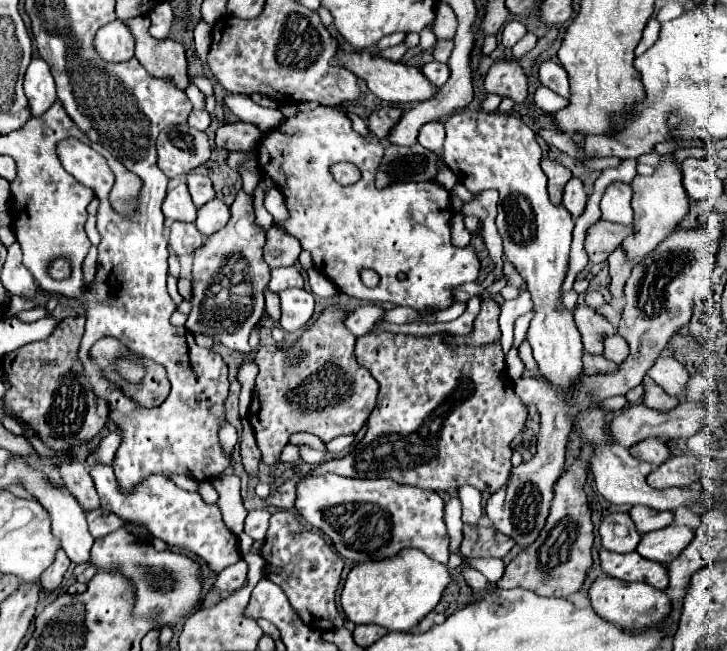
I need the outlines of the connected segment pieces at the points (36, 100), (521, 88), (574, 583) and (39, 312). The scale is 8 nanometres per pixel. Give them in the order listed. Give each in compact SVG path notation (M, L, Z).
M36 57L30 61L24 75L24 95L30 105L32 117L40 117L56 101L56 87L48 63Z
M498 61L490 67L484 85L488 93L508 97L514 103L522 103L526 99L528 77L516 61Z
M584 447L574 461L574 465L562 473L562 477L556 481L554 487L554 499L550 505L550 515L546 521L546 527L542 529L540 537L532 547L518 553L518 557L506 567L502 579L496 583L500 589L528 589L536 595L544 597L568 597L570 593L576 593L586 577L586 571L592 565L592 543L594 543L594 525L590 521L590 509L584 495L584 483L590 473L590 457L592 447Z
M38 307L36 309L23 311L16 315L15 317L18 317L18 319L24 321L24 322L34 322L39 319L42 319L48 315L45 307Z

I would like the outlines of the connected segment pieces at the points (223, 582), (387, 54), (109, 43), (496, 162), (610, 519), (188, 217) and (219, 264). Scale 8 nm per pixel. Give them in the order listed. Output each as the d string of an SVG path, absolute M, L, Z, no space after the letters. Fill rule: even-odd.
M240 559L238 563L228 565L224 571L218 573L218 579L216 579L214 587L220 589L220 591L232 593L232 591L240 589L240 585L246 583L246 573L248 573L248 565Z
M400 43L400 45L396 45L396 47L390 47L390 49L384 49L384 51L380 51L378 55L380 57L384 57L384 59L390 59L390 61L400 61L402 59L402 55L408 51L408 47L404 45L404 43Z
M116 19L98 29L94 35L94 49L108 63L122 63L134 57L134 39L128 27Z
M458 111L456 115L450 115L446 119L446 139L444 139L444 161L452 169L452 173L458 177L458 181L472 193L480 193L484 189L496 189L500 193L498 203L498 217L496 227L502 237L504 245L504 257L512 263L512 267L524 277L526 289L532 295L532 311L534 317L530 321L530 329L526 333L526 341L532 345L534 359L538 363L540 373L558 387L558 393L564 395L582 375L582 341L578 327L574 323L572 311L562 307L562 283L566 279L568 271L568 253L572 243L572 215L560 205L552 205L546 191L546 175L540 169L540 157L542 149L536 143L534 131L524 125L518 117L504 115L504 113L484 113L484 111Z
M612 513L604 517L600 525L600 537L604 549L616 553L632 553L640 541L640 533L636 531L628 513Z
M184 179L174 189L168 191L168 195L162 203L162 211L172 221L194 221L196 219L196 207L190 199Z
M238 191L230 205L232 217L224 229L210 235L206 243L194 253L192 269L192 311L186 327L196 333L206 333L234 351L250 351L248 337L264 315L264 289L270 283L270 267L262 257L266 231L256 225L252 195Z

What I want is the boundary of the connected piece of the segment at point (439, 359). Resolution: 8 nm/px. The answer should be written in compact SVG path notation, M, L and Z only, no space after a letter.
M368 333L358 337L354 349L356 361L366 367L380 383L378 403L368 419L368 431L364 439L340 459L322 461L306 475L296 475L282 483L266 501L280 509L294 509L296 485L306 477L320 477L326 473L342 477L378 479L388 477L396 483L416 485L434 491L458 489L462 485L474 485L480 491L496 493L510 477L510 441L522 433L528 419L528 407L514 393L514 383L506 375L502 345L446 345L444 333L414 337L392 333Z

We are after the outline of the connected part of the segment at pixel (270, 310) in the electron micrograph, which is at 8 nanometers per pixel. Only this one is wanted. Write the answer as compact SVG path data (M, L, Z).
M266 289L266 313L270 315L270 319L272 319L274 323L278 323L278 319L280 319L282 315L282 311L280 311L280 299L278 299L278 295L272 293L270 289Z

